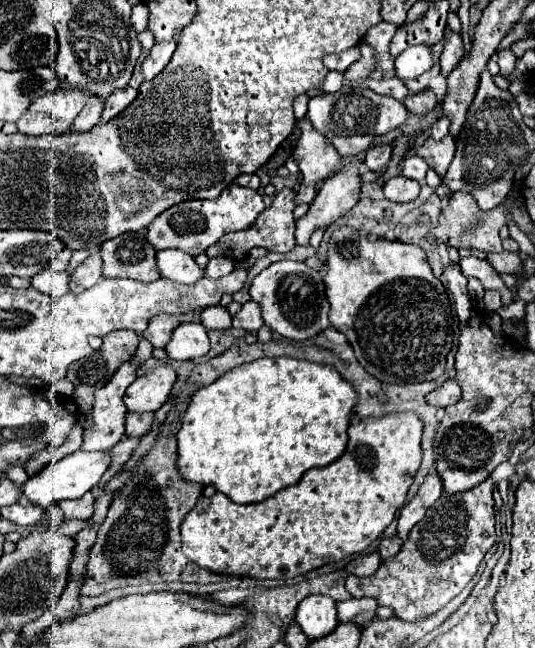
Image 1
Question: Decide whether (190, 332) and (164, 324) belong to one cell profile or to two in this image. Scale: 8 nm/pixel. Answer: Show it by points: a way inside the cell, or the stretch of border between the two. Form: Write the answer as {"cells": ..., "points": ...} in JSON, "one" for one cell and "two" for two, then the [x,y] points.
{"cells":"two","points":[[165,348],[165,345],[171,340],[175,327],[186,322],[200,322]]}

